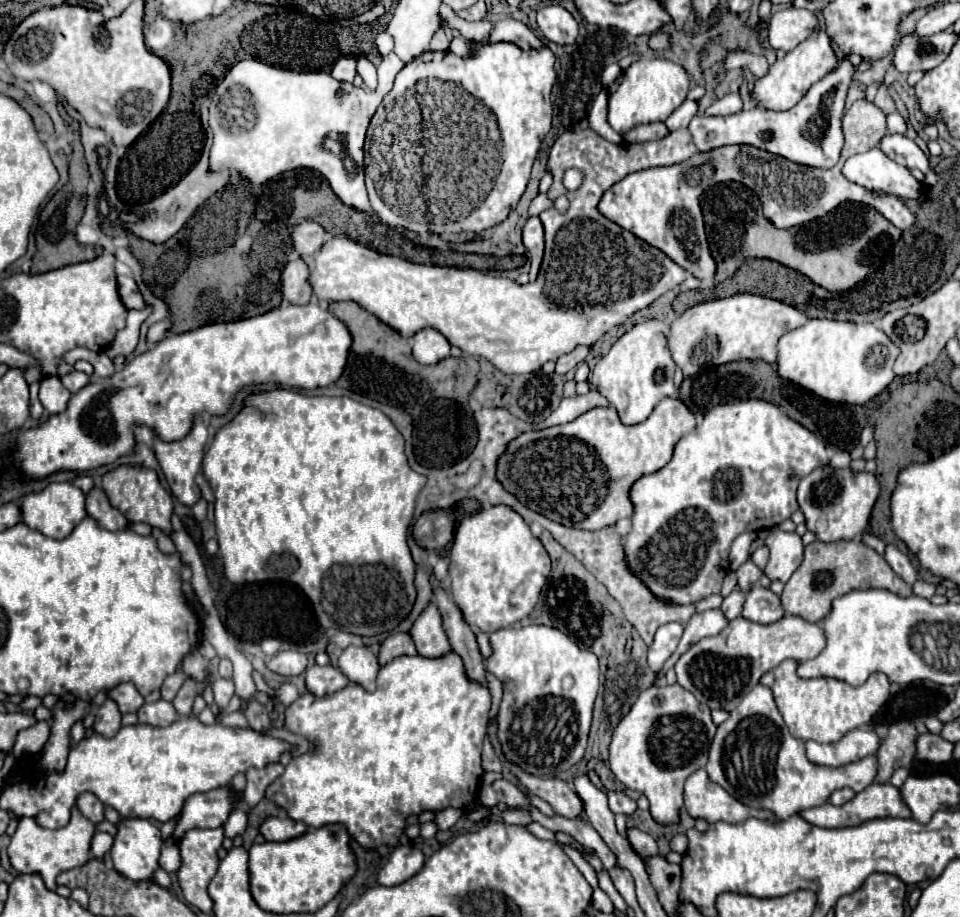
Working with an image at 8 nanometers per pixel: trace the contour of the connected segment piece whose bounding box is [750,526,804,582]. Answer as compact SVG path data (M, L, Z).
M774 526L768 534L768 538L756 538L750 547L750 554L758 548L765 545L770 548L770 562L764 568L764 574L770 580L780 580L786 582L792 572L800 566L802 562L802 540L796 532L784 532L778 526Z

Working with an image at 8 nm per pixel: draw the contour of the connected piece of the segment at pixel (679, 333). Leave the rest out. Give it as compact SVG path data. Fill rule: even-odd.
M736 294L702 302L682 312L670 326L668 348L684 376L694 376L706 366L720 366L734 360L764 360L772 364L776 360L776 342L782 334L800 328L806 320L806 314L778 300L756 294Z

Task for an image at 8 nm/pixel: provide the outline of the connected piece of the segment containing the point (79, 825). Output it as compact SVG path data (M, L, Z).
M78 808L72 810L72 818L64 828L46 830L36 824L34 818L20 818L16 834L12 836L12 842L8 846L10 864L20 874L38 874L42 876L48 890L56 890L56 876L60 872L84 866L90 860L90 842L96 828L86 820Z

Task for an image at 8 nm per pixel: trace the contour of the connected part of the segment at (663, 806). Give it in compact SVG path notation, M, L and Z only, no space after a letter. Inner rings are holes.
M680 684L650 686L614 728L608 762L624 786L648 798L654 822L672 826L680 822L682 786L690 774L706 766L714 732L716 724L710 718L710 708L698 704L692 692L686 692Z

